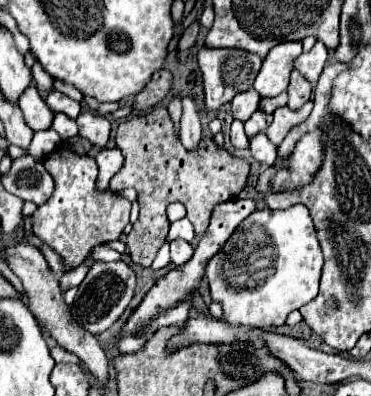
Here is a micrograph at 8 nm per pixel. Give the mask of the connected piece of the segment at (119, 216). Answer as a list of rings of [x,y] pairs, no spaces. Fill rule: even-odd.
[[[60,145],[48,157],[44,157],[44,167],[54,177],[56,189],[52,197],[34,211],[34,233],[60,253],[67,272],[80,265],[96,245],[106,243],[106,239],[118,239],[122,235],[130,221],[130,201],[114,197],[110,189],[98,193],[96,161],[90,155],[80,157],[72,153],[66,145]]]

